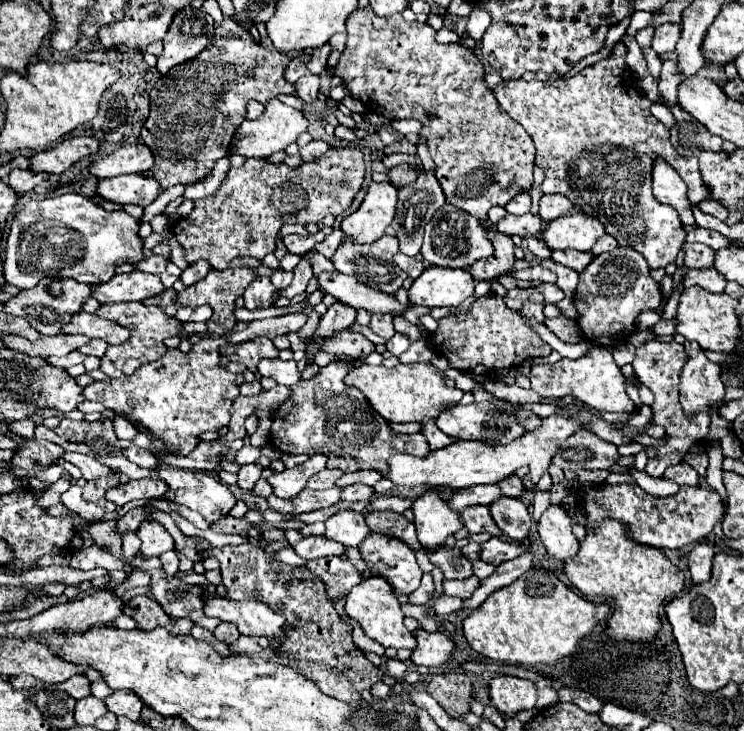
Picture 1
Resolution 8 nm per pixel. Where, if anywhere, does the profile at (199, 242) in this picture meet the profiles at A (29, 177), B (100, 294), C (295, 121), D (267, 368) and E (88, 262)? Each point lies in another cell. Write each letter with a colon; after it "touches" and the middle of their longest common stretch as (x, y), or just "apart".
A: apart
B: apart
C: touches (256, 157)
D: apart
E: apart

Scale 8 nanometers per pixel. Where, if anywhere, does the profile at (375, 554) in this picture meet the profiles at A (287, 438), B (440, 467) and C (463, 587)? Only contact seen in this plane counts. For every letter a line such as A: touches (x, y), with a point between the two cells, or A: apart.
A: apart
B: apart
C: apart

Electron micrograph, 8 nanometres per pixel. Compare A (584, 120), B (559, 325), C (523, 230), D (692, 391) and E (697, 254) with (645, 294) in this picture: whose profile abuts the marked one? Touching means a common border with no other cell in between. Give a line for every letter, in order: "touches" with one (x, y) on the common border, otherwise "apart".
A: touches (639, 253)
B: touches (580, 328)
C: apart
D: apart
E: apart

